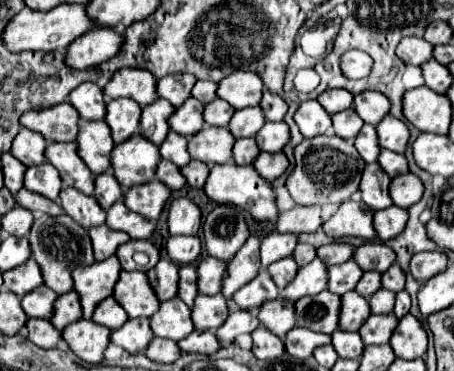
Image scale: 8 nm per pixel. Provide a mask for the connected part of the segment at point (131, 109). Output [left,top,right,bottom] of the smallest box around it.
[106,99,140,143]

